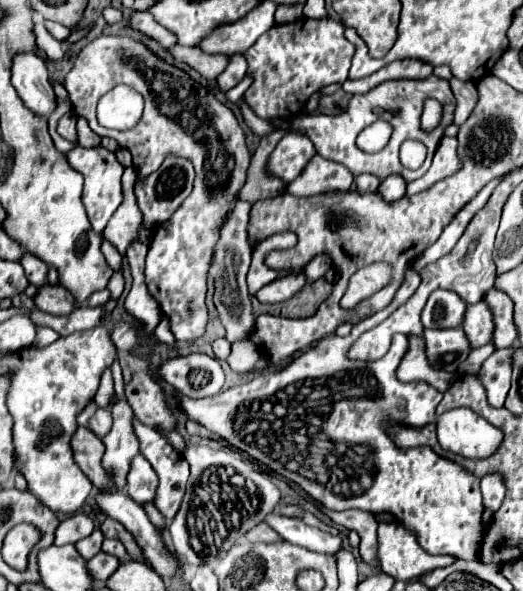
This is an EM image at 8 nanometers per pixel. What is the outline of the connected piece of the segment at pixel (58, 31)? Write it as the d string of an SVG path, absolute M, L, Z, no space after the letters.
M46 20L44 25L45 25L45 28L47 29L47 31L56 40L62 41L62 40L66 39L71 34L71 30L69 30L68 28L65 28L64 26L62 26L59 23L55 23L55 22Z

